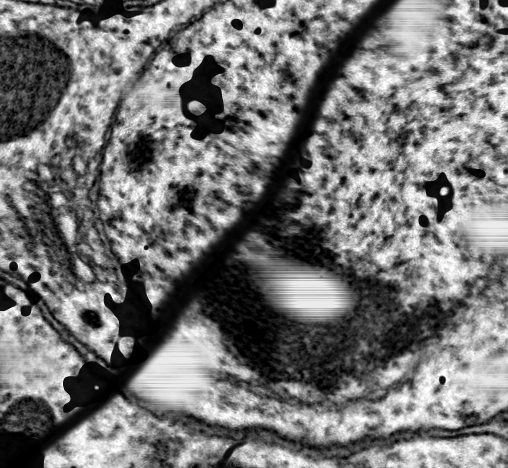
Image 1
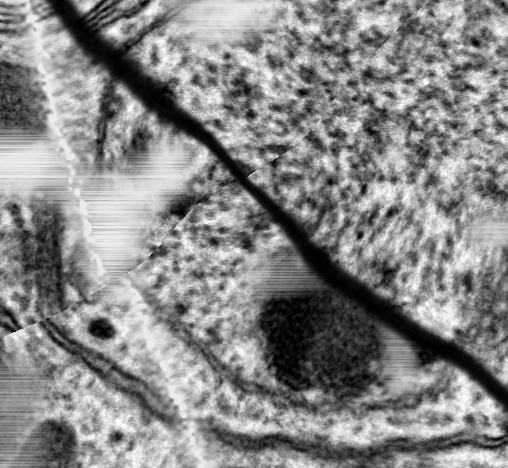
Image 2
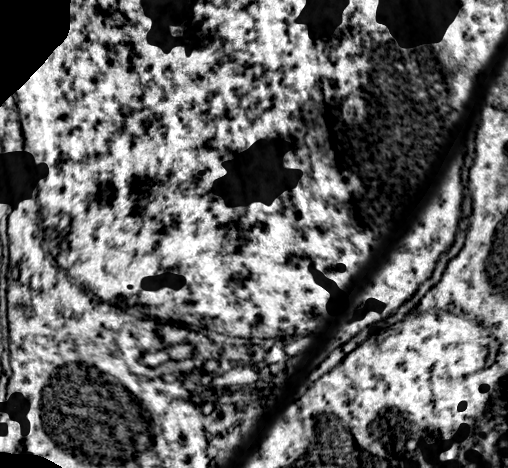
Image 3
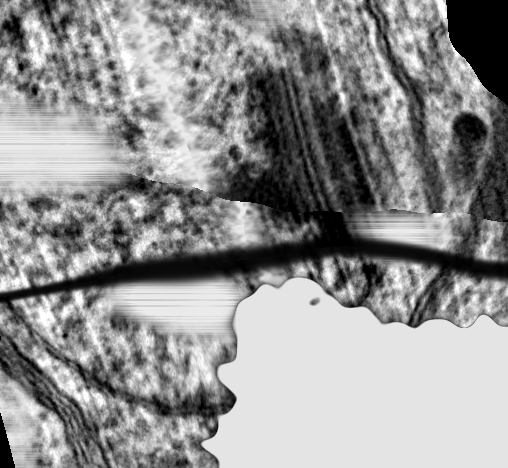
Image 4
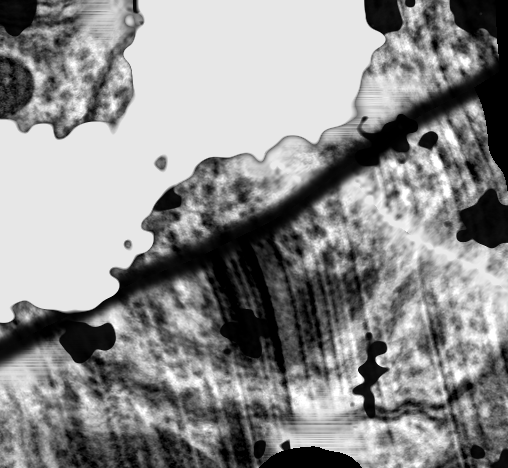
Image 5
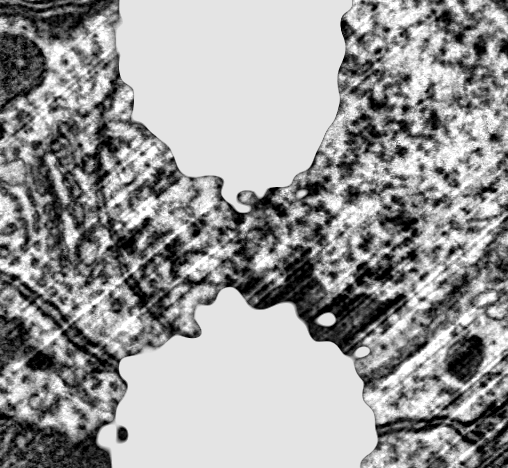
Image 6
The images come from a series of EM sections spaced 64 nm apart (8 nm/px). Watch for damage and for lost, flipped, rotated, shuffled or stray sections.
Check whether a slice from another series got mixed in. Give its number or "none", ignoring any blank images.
none

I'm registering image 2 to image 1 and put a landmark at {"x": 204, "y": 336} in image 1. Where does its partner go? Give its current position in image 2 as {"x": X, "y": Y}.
{"x": 252, "y": 348}

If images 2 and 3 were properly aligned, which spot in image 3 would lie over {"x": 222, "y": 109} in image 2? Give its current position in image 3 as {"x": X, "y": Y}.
{"x": 137, "y": 143}

